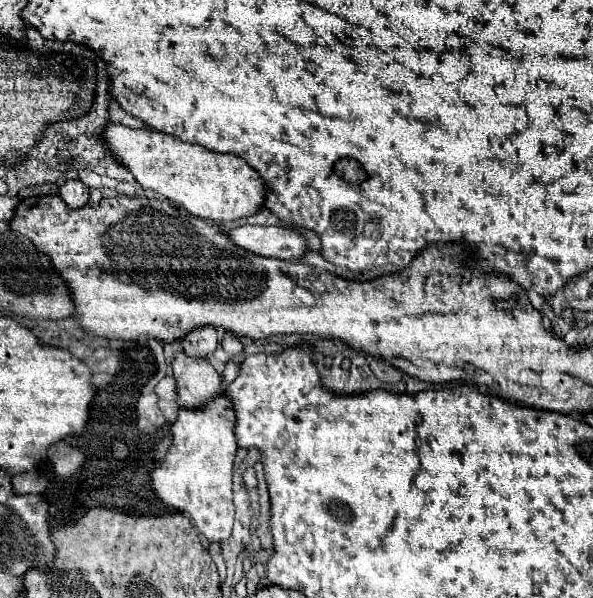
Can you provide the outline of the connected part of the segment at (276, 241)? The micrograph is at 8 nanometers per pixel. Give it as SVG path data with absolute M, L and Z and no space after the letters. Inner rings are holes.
M239 226L229 232L229 238L241 248L269 258L301 260L307 252L305 238L299 232L281 226Z

